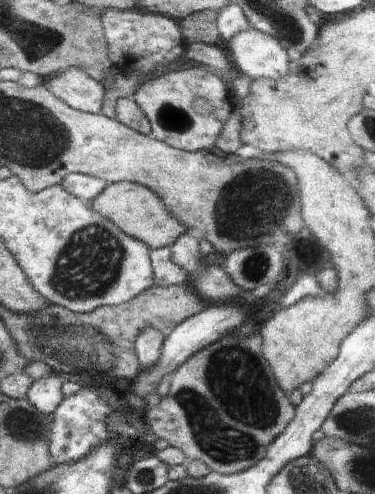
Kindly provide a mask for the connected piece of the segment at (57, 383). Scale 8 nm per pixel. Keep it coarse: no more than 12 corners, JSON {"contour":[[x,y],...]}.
{"contour":[[53,373],[34,381],[26,397],[51,415],[64,399],[64,379]]}

